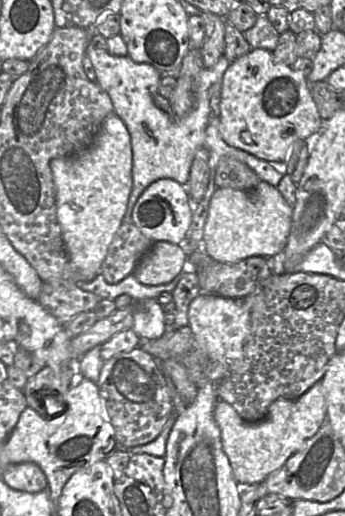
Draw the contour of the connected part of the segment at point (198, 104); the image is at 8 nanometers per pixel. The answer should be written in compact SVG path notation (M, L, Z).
M90 44L87 46L86 54L95 69L95 82L109 95L113 104L113 112L123 120L131 138L133 186L124 215L126 223L132 223L132 211L137 200L153 182L168 178L182 185L187 184L191 165L199 148L206 148L209 151L210 176L204 197L200 202L192 203L192 222L187 232L187 240L193 242L194 245L202 244L210 201L218 188L215 185L215 175L222 157L232 157L247 164L261 180L275 187L286 174L282 163L271 163L260 159L246 151L232 147L224 141L220 133L221 87L223 75L230 65L224 55L212 68L203 68L198 74L195 106L190 113L181 119L171 120L155 105L154 97L158 93L160 79L163 77L176 79L179 69L160 72L150 64L137 63L129 56L112 55L107 50L96 49Z

